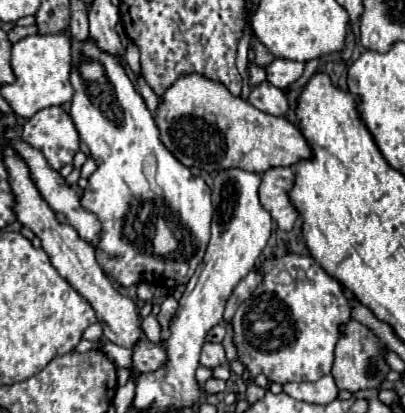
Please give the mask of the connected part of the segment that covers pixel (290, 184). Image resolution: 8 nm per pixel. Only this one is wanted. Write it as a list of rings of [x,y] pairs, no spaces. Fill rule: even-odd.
[[[272,168],[262,174],[260,186],[260,202],[276,220],[278,228],[290,232],[300,218],[300,212],[290,200],[290,190],[294,188],[294,168]]]

